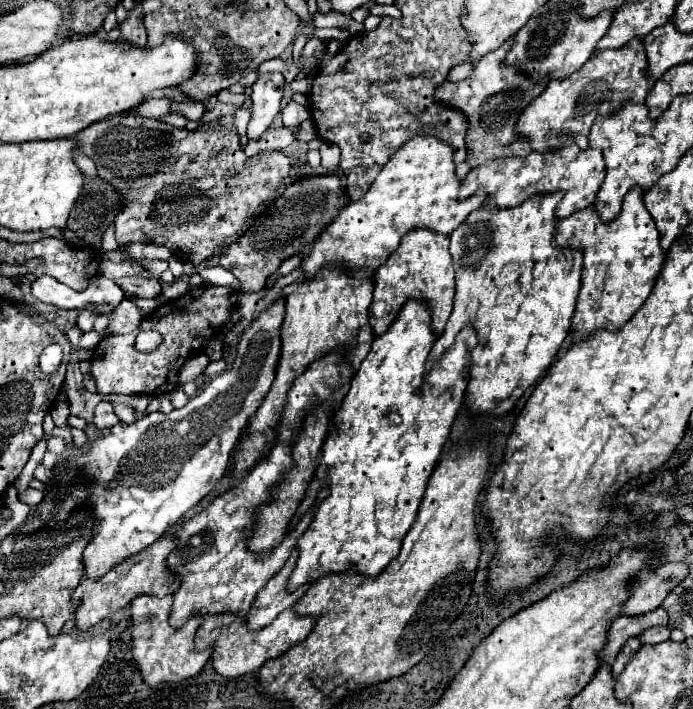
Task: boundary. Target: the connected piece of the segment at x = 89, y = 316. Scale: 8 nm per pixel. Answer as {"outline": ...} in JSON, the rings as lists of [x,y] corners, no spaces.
{"outline":[[[82,309],[82,311],[78,311],[76,325],[78,325],[82,331],[90,331],[90,329],[92,329],[92,323],[94,323],[94,319],[96,319],[96,313]]]}

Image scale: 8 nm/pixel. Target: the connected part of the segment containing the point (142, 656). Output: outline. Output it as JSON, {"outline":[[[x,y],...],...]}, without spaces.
{"outline":[[[140,595],[130,603],[132,613],[132,657],[142,673],[142,679],[148,687],[158,687],[162,683],[178,683],[190,679],[202,671],[210,659],[210,649],[194,649],[194,633],[202,623],[202,617],[190,617],[182,629],[172,629],[168,625],[168,615],[172,607],[172,595],[166,597],[148,597]]]}

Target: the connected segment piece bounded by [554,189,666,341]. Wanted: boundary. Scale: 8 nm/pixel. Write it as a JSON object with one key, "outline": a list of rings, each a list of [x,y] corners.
{"outline":[[[632,189],[626,195],[622,211],[612,223],[602,223],[594,213],[594,207],[588,207],[558,221],[554,239],[558,247],[578,247],[584,255],[582,289],[576,317],[572,317],[572,341],[586,341],[600,329],[618,331],[650,295],[666,257],[660,249],[656,223],[644,209],[640,189]]]}

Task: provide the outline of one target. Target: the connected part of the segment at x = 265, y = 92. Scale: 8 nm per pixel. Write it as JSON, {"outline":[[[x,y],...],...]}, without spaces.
{"outline":[[[268,73],[264,77],[258,77],[250,95],[252,117],[248,123],[248,139],[258,141],[268,131],[274,117],[280,113],[282,91],[284,91],[282,73]]]}

